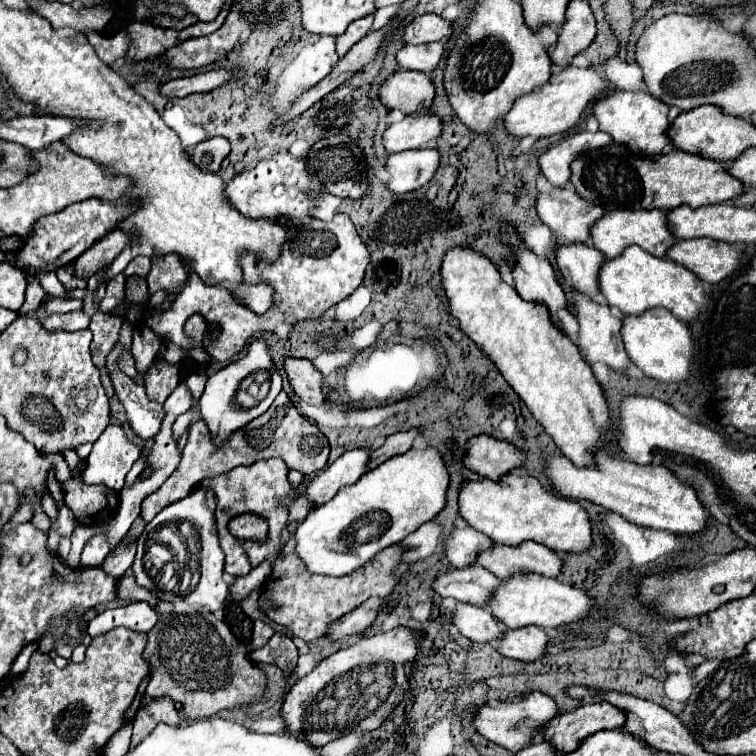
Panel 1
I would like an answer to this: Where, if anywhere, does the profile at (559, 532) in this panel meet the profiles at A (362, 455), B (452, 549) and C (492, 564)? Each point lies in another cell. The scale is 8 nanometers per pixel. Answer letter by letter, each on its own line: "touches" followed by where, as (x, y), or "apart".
A: apart
B: touches (482, 533)
C: touches (524, 543)

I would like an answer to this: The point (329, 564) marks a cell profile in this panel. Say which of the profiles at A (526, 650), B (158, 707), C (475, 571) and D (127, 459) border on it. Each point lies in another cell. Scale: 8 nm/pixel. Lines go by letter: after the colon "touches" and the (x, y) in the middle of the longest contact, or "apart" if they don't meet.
A: apart
B: apart
C: apart
D: apart

